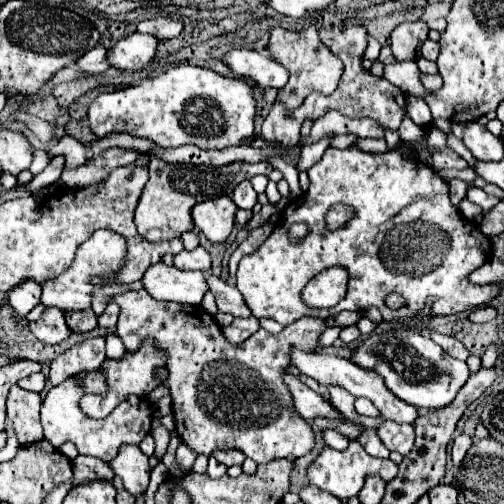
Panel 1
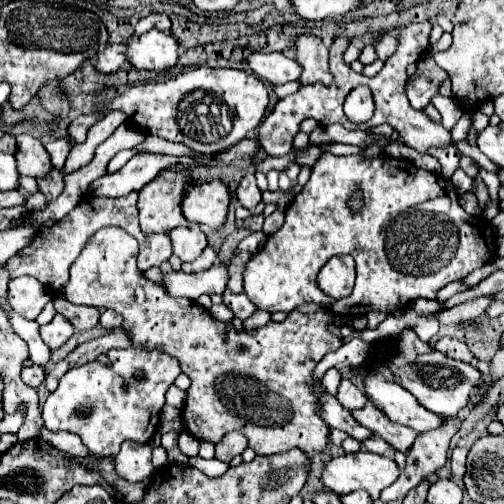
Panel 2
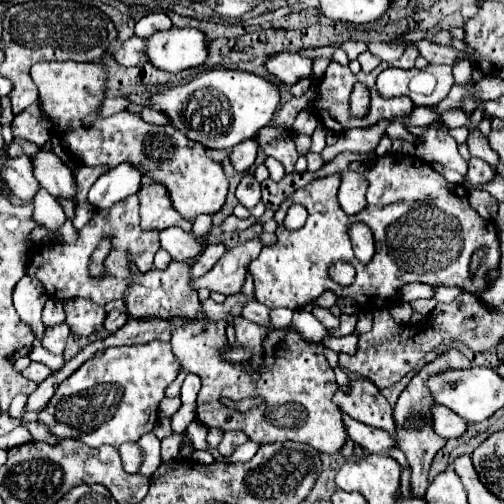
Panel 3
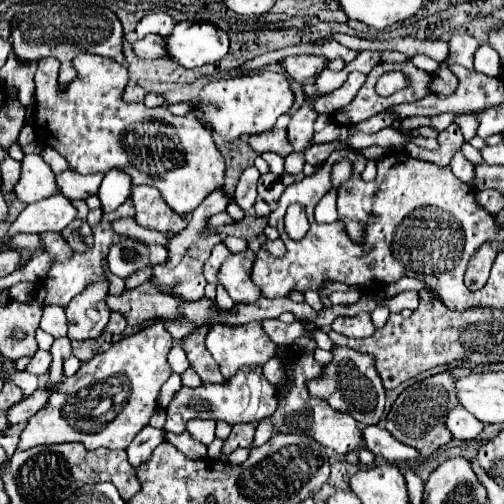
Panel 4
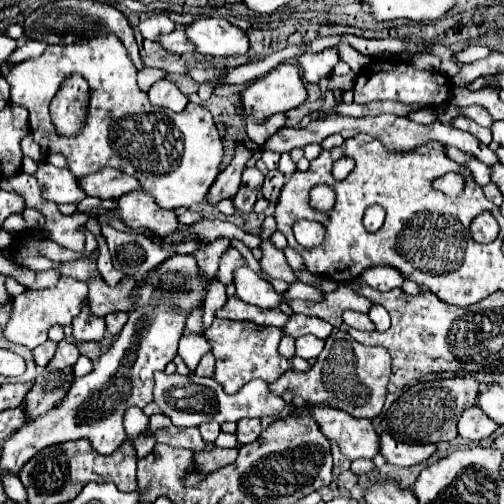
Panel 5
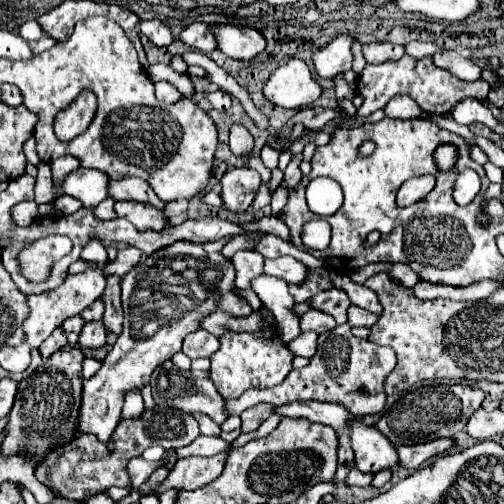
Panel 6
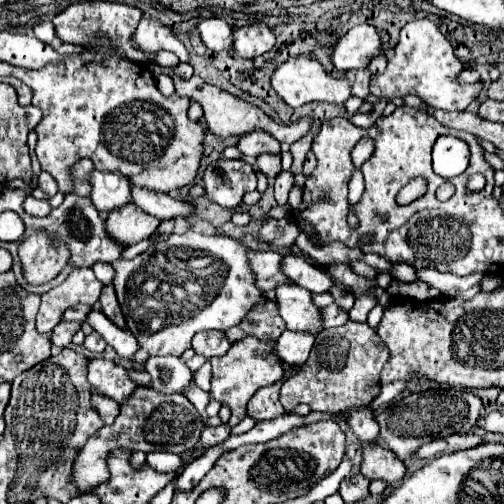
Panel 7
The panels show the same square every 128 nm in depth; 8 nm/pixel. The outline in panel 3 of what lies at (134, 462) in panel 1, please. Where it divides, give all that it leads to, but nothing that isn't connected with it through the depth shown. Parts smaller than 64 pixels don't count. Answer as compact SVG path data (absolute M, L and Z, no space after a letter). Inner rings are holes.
M32 420L32 422L22 422L22 426L28 428L28 432L32 434L32 440L40 440L40 442L48 442L48 444L58 444L62 442L58 436L54 436L50 432L50 428L46 424L42 424L40 420ZM136 442L132 444L122 444L120 446L120 456L122 456L122 464L124 464L124 470L128 474L136 474L140 470L140 464L142 464L142 450Z

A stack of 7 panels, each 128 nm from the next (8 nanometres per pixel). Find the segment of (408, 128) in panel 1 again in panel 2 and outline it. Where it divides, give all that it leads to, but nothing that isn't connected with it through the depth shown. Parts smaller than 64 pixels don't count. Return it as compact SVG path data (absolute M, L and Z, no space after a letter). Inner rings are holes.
M448 146L448 148L428 148L428 154L434 156L440 166L442 166L442 176L444 178L452 178L452 174L458 170L458 162L460 162L460 154L454 146Z

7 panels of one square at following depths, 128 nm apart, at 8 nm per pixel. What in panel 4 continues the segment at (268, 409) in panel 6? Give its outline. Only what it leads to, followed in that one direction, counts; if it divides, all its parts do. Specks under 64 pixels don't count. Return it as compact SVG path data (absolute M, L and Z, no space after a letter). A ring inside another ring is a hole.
M234 424L230 436L224 440L222 454L230 454L230 452L234 452L236 448L248 446L248 444L252 442L252 438L254 438L254 430L256 430L254 424Z

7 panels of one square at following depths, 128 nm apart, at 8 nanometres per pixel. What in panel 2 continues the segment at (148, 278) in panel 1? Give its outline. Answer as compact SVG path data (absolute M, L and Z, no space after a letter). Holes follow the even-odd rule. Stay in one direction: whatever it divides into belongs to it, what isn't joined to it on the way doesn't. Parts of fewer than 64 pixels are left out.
M168 262L160 266L162 270L162 286L172 298L188 298L198 300L202 294L222 294L228 282L228 268L222 264L214 264L208 272L192 272L186 274L182 270L174 270Z

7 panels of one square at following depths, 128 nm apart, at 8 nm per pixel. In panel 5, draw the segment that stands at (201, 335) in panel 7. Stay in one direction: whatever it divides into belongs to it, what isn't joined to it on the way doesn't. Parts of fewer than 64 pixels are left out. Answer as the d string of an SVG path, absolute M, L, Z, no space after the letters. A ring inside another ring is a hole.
M184 334L182 340L180 340L180 346L178 346L178 354L182 356L182 360L186 362L188 366L188 376L194 376L196 372L196 364L200 362L200 358L210 352L210 344L204 336L200 334Z

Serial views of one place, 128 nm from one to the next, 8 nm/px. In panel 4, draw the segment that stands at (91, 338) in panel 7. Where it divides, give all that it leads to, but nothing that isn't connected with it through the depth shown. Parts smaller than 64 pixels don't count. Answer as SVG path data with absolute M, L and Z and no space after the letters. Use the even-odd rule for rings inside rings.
M44 232L40 234L40 240L44 244L44 250L54 258L54 260L68 260L72 256L70 246L62 238L60 232ZM108 282L90 284L80 296L76 296L68 308L68 338L70 340L88 340L98 338L110 316L110 308L104 298L108 294Z

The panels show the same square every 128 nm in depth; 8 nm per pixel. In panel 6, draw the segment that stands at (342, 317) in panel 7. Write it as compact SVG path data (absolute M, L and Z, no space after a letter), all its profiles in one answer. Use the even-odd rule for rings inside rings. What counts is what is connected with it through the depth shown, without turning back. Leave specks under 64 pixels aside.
M308 310L302 318L300 318L300 330L302 332L308 332L308 330L314 330L314 332L328 332L336 326L336 322L332 320L332 316L324 314L324 312L318 312L318 310Z

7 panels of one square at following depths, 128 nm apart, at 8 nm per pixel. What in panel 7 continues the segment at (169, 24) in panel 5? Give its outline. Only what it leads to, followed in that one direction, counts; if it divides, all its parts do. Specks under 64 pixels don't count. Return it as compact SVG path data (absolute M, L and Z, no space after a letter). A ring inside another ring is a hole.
M142 18L134 34L134 40L144 52L170 50L180 58L180 62L190 62L190 54L184 48L184 44L174 36L174 32L168 26L160 24L156 18Z

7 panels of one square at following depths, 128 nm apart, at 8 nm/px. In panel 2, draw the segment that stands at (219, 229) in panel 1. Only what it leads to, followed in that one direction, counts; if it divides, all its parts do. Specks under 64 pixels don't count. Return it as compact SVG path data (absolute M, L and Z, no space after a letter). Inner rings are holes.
M214 180L214 182L202 182L188 188L182 212L188 222L206 224L212 230L218 230L226 222L230 204L230 192L226 184Z

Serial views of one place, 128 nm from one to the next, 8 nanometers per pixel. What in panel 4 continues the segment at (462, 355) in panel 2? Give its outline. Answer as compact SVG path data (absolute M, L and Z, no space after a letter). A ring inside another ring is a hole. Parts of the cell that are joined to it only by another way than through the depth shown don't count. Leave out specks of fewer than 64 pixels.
M454 368L454 370L446 370L440 372L436 376L424 378L412 386L408 386L394 402L394 406L390 408L388 416L386 416L386 430L400 442L404 442L406 446L412 446L420 452L422 458L428 458L434 450L438 450L440 446L448 444L452 440L448 428L446 428L446 416L448 412L458 406L456 402L456 394L454 394L454 382L462 376L466 376L470 370L466 368Z

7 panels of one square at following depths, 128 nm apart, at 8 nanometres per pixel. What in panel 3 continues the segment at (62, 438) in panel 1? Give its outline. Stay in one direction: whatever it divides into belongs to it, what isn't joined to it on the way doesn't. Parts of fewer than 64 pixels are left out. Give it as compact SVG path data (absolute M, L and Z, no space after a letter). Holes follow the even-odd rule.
M154 340L144 346L108 348L100 358L90 358L70 378L58 384L48 406L40 410L40 420L48 424L58 438L76 438L92 448L104 444L120 448L120 444L136 442L140 440L140 436L152 432L154 424L158 422L158 404L164 398L164 390L170 382L176 380L178 372L180 372L180 362L176 360L168 342Z

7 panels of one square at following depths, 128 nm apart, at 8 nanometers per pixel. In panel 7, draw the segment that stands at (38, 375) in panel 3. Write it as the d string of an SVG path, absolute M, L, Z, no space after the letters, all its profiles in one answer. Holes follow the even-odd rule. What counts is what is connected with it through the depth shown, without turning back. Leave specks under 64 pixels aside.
M60 322L52 334L50 334L50 340L52 340L52 346L58 346L58 348L66 348L70 342L72 342L72 336L80 330L80 324L78 322Z

